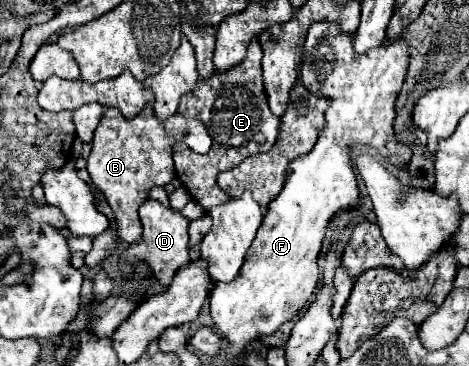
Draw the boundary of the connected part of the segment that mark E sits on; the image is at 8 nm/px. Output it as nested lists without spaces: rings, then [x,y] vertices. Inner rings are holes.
[[[254,40],[248,48],[246,58],[242,64],[232,68],[232,72],[226,74],[214,74],[208,80],[200,80],[196,86],[196,92],[190,92],[180,102],[180,114],[182,116],[194,116],[198,118],[212,136],[212,150],[204,156],[198,154],[174,154],[174,166],[176,176],[186,186],[190,196],[204,208],[210,210],[214,206],[226,204],[230,196],[222,192],[216,184],[216,176],[220,172],[232,170],[238,166],[244,158],[268,152],[278,136],[280,118],[272,116],[268,108],[268,100],[264,96],[264,84],[262,84],[262,48],[258,40]]]

